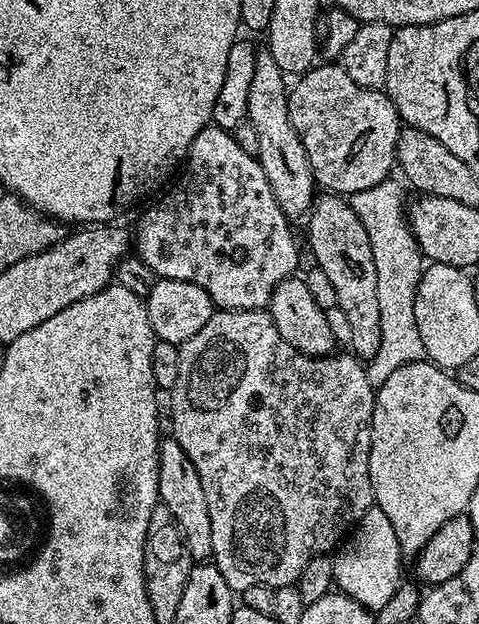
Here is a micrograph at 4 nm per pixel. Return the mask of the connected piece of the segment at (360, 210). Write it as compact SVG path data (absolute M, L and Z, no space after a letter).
M393 178L384 180L371 186L369 190L355 192L351 196L355 214L359 214L359 222L363 222L363 230L367 230L367 238L371 242L371 254L375 258L375 274L379 282L379 322L383 330L383 342L379 342L379 354L375 354L367 364L369 380L375 386L387 382L387 378L391 378L391 373L399 370L399 366L407 366L426 359L423 338L419 338L419 326L415 326L415 302L413 301L417 283L421 280L423 257L407 219L405 192L395 180Z

